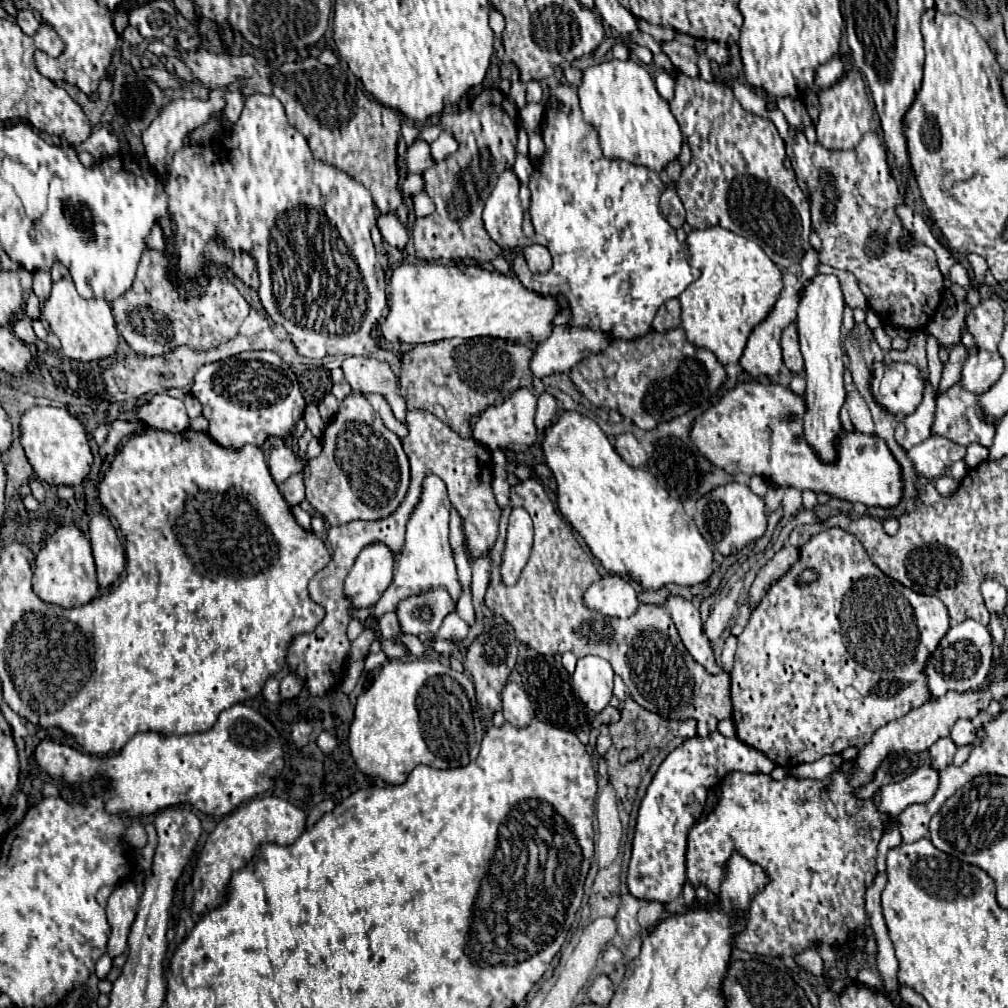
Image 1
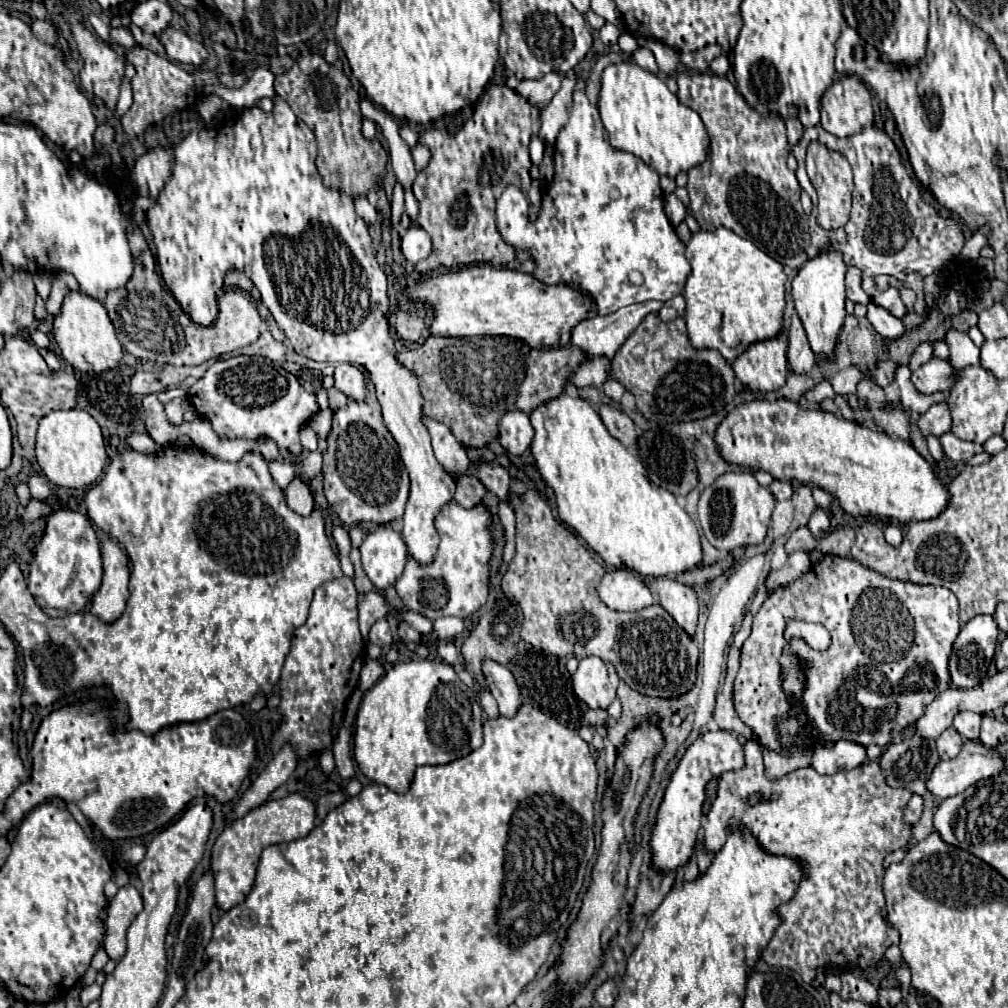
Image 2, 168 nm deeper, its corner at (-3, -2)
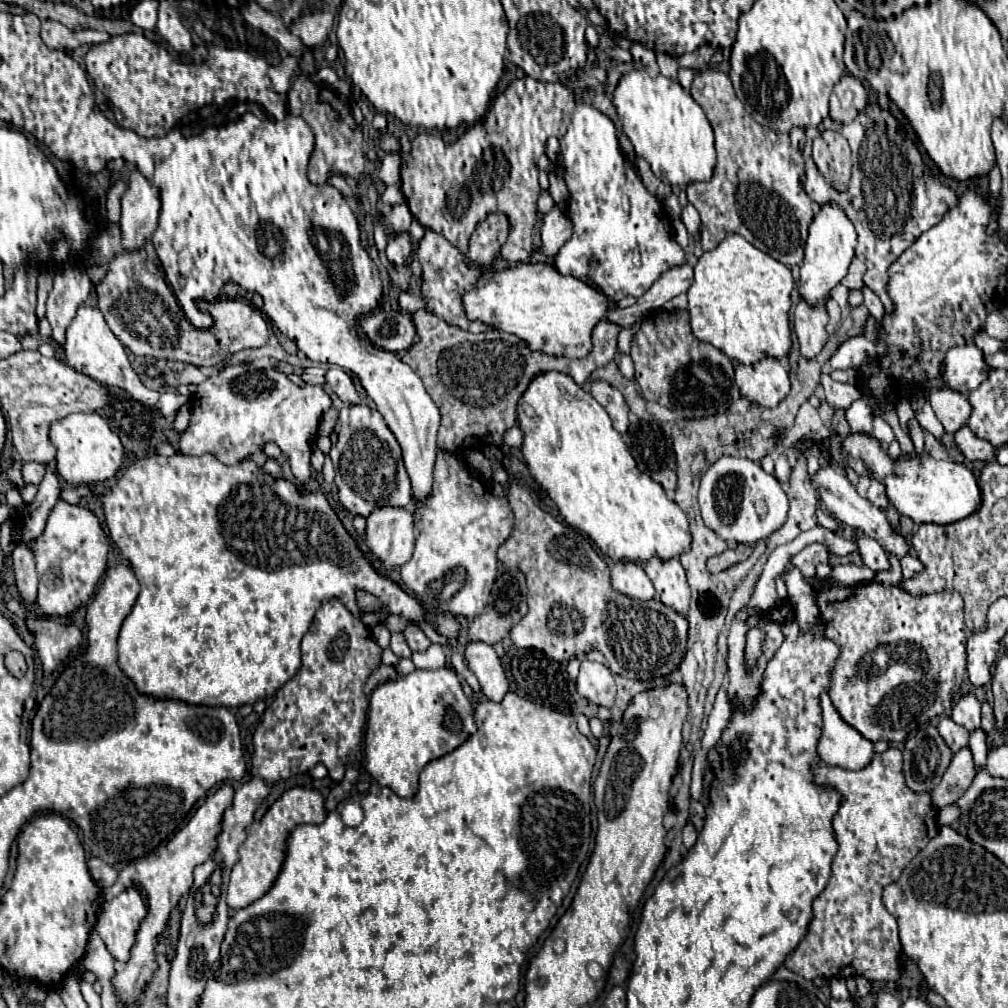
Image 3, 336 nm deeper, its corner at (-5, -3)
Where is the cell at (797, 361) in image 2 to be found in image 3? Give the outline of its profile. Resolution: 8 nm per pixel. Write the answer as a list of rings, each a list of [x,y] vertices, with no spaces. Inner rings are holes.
[[[800,300],[800,304],[794,310],[794,330],[798,334],[804,358],[814,358],[828,340],[826,302],[828,300],[824,300],[818,306],[810,306],[806,304],[806,300]]]

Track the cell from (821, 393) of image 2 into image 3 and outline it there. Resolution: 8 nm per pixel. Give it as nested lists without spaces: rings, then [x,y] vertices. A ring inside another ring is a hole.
[[[828,374],[822,376],[822,388],[824,388],[824,394],[826,394],[826,402],[838,410],[838,408],[848,408],[850,402],[858,400],[860,398],[860,390],[856,384],[840,384],[840,382],[834,382]]]

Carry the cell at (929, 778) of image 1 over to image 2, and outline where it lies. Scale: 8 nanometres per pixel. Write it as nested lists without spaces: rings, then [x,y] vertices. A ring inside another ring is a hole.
[[[966,741],[956,759],[936,763],[932,775],[928,777],[928,791],[942,801],[962,793],[980,779],[1002,773],[1002,769],[1002,759],[994,753],[994,749],[976,741]]]

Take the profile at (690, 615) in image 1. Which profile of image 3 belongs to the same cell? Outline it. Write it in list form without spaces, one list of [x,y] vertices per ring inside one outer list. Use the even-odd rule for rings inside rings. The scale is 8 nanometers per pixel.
[[[652,556],[646,566],[646,574],[650,576],[656,592],[660,594],[660,600],[666,606],[672,606],[680,614],[688,614],[688,602],[690,602],[690,588],[686,582],[684,568],[678,558],[674,560],[658,560],[658,556]]]

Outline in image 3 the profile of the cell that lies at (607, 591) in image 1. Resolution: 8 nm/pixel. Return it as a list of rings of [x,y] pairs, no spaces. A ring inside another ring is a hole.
[[[630,560],[612,566],[612,586],[636,600],[650,600],[656,594],[652,580],[646,576],[644,568],[638,562]]]

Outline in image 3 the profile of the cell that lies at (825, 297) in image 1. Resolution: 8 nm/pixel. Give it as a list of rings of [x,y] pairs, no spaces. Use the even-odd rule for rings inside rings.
[[[834,202],[822,204],[818,214],[814,216],[810,228],[808,228],[808,240],[804,248],[804,264],[800,268],[800,294],[808,304],[818,304],[826,298],[830,298],[830,290],[846,276],[848,266],[854,258],[854,246],[856,246],[856,230],[854,224],[848,220],[848,216],[842,212],[842,208]]]

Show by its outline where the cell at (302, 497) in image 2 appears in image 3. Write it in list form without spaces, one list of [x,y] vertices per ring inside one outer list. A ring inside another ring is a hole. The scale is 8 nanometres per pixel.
[[[250,364],[226,366],[218,376],[206,378],[202,384],[198,384],[198,392],[190,396],[192,418],[190,418],[186,432],[180,436],[180,452],[192,454],[192,456],[202,456],[204,452],[210,452],[224,464],[238,464],[244,458],[252,456],[256,450],[260,450],[266,442],[274,442],[280,446],[282,454],[288,458],[296,480],[300,484],[304,484],[310,478],[312,440],[318,434],[322,414],[330,406],[332,406],[330,396],[316,384],[298,386],[286,374],[282,374],[274,368],[256,370]]]

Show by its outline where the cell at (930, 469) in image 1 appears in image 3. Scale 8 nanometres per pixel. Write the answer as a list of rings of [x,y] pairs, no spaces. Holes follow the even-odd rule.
[[[966,426],[956,432],[956,444],[962,450],[962,454],[970,460],[990,462],[996,456],[996,448],[988,440],[974,436],[974,432],[970,432],[970,428]]]

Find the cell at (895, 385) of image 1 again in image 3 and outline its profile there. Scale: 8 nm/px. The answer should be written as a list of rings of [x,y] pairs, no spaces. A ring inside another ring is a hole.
[[[956,346],[946,352],[944,358],[944,382],[948,388],[958,392],[972,392],[986,380],[990,366],[984,360],[984,354],[976,346]]]

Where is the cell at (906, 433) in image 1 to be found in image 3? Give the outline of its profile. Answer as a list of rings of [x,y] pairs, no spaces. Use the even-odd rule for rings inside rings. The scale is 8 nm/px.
[[[950,388],[944,390],[932,390],[930,392],[930,404],[936,414],[936,418],[942,422],[944,430],[954,434],[958,432],[966,420],[970,418],[970,402],[966,400],[966,394],[954,392]]]

